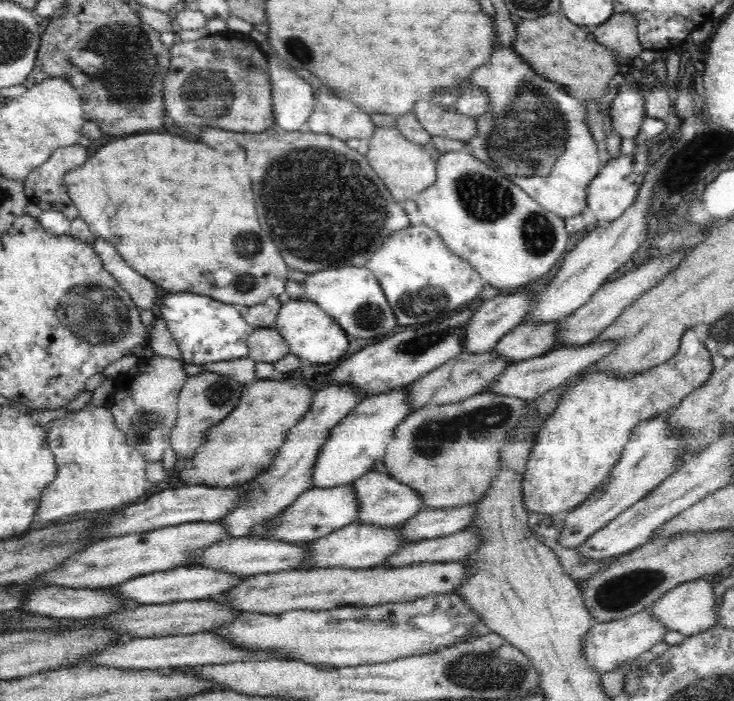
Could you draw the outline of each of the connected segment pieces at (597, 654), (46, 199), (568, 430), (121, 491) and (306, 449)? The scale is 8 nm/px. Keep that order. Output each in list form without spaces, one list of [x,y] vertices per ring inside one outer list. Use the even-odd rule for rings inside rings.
[[[648,608],[620,620],[592,624],[583,638],[582,647],[584,660],[592,670],[598,674],[612,672],[614,668],[623,666],[640,653],[650,650],[657,642],[663,641],[667,628],[652,618],[647,610]]]
[[[79,144],[63,146],[60,149],[54,150],[46,162],[37,166],[25,179],[21,180],[29,202],[36,204],[43,211],[58,210],[58,212],[61,212],[71,220],[78,218],[78,209],[69,197],[66,183],[64,183],[64,176],[72,168],[82,166],[86,160],[88,160],[88,150]]]
[[[690,327],[682,335],[678,352],[660,366],[625,377],[612,371],[596,371],[578,379],[560,398],[554,412],[539,426],[536,444],[532,446],[526,474],[521,483],[525,509],[535,514],[556,515],[572,510],[588,499],[589,495],[610,477],[614,466],[617,466],[622,457],[624,448],[633,438],[634,427],[639,422],[671,410],[710,378],[714,369],[710,356],[706,345],[700,342],[700,338]]]
[[[92,405],[92,408],[84,408],[78,411],[69,412],[64,418],[58,418],[58,420],[52,421],[46,431],[49,448],[52,450],[56,458],[55,462],[58,464],[58,476],[56,476],[56,480],[42,492],[42,500],[40,500],[40,506],[38,506],[38,516],[40,516],[42,520],[58,520],[58,518],[70,516],[70,514],[76,516],[76,512],[96,512],[96,510],[98,510],[100,513],[107,513],[108,511],[116,510],[117,508],[122,508],[123,506],[134,503],[148,488],[149,485],[145,474],[148,463],[144,459],[144,456],[142,456],[132,444],[128,443],[126,435],[116,426],[113,414],[110,412],[108,405],[102,405],[101,407]]]
[[[334,383],[315,391],[310,410],[288,430],[284,445],[280,448],[275,462],[256,479],[248,482],[247,496],[226,517],[218,523],[226,525],[232,537],[247,536],[249,530],[265,518],[278,516],[291,506],[306,490],[312,489],[313,471],[318,455],[328,441],[334,426],[338,426],[364,397],[360,391],[346,383]]]

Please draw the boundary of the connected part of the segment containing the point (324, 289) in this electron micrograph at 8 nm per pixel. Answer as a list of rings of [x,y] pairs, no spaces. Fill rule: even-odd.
[[[342,266],[338,270],[324,269],[307,273],[302,286],[306,298],[318,304],[350,336],[379,340],[401,329],[380,283],[365,266]]]

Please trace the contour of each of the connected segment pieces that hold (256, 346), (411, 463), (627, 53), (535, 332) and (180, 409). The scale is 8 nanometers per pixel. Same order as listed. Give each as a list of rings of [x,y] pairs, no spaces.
[[[258,328],[247,340],[249,357],[256,362],[275,363],[290,353],[290,347],[275,328]]]
[[[482,391],[458,402],[439,405],[424,405],[414,410],[410,416],[396,426],[394,439],[386,448],[382,462],[388,476],[414,489],[422,498],[423,509],[440,510],[458,508],[478,503],[493,484],[495,475],[501,468],[503,447],[507,435],[518,429],[520,420],[526,417],[528,407],[521,398],[496,395]]]
[[[616,13],[606,23],[594,25],[592,35],[625,63],[644,49],[637,34],[637,19],[628,13]]]
[[[558,321],[521,324],[500,338],[500,342],[494,346],[494,353],[510,359],[510,362],[540,356],[554,349],[558,340],[555,336],[556,326]]]
[[[202,371],[197,375],[189,376],[181,386],[177,400],[177,419],[172,428],[169,445],[180,458],[194,459],[194,455],[205,442],[205,433],[222,422],[238,404],[243,389],[237,380],[216,372]]]

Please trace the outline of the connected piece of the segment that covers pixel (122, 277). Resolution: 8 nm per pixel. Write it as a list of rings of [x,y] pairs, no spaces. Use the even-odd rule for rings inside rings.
[[[98,238],[91,244],[101,258],[104,268],[120,283],[120,286],[131,296],[134,304],[140,309],[156,310],[157,302],[162,296],[162,291],[154,282],[140,276],[136,270],[132,270],[116,252],[116,248],[106,242],[104,238]]]

